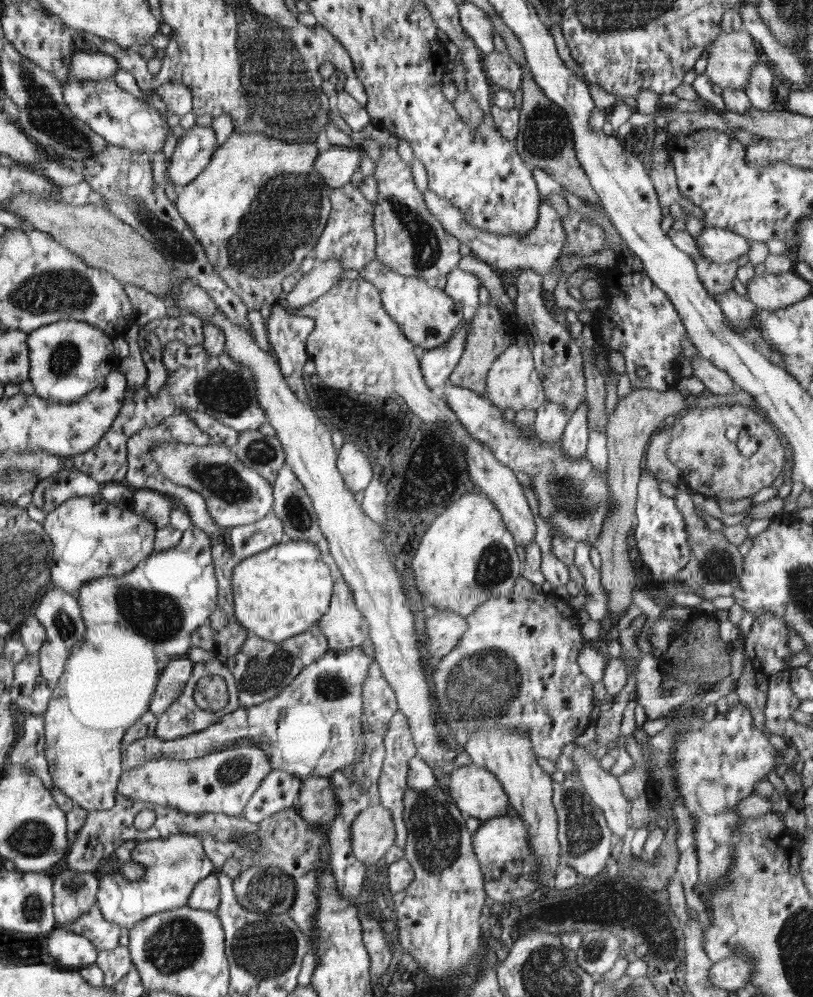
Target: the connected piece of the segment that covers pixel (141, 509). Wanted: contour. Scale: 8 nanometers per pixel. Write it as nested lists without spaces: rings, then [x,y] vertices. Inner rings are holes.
[[[151,488],[134,491],[134,513],[148,518],[156,528],[164,528],[170,523],[170,513],[176,505],[173,499]]]

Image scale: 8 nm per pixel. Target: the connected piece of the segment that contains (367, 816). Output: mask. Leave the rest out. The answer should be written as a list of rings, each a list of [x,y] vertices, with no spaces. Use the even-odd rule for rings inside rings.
[[[372,805],[355,817],[351,826],[352,854],[367,868],[375,865],[395,844],[397,830],[390,809]]]

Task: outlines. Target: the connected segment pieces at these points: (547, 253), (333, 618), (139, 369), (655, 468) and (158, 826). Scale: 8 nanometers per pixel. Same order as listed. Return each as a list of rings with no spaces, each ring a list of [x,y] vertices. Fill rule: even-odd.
[[[429,188],[425,193],[425,200],[427,200],[432,214],[439,218],[447,232],[455,236],[460,244],[469,246],[476,258],[499,271],[529,268],[543,276],[544,291],[553,291],[556,288],[559,278],[555,275],[553,268],[555,268],[556,259],[563,251],[568,236],[560,217],[556,214],[556,209],[550,205],[548,200],[542,199],[541,201],[538,225],[524,236],[521,234],[492,234],[474,228],[463,219],[463,212],[459,208]]]
[[[333,569],[333,593],[328,610],[321,616],[318,626],[326,634],[332,651],[345,651],[359,646],[366,656],[375,660],[374,644],[370,640],[366,619],[357,609],[348,583]]]
[[[134,324],[125,333],[124,339],[128,342],[130,354],[121,359],[120,372],[125,375],[127,388],[137,390],[143,387],[148,378],[148,370],[144,364],[139,346],[139,325]]]
[[[666,427],[661,432],[658,432],[656,436],[652,436],[652,442],[648,444],[647,460],[644,461],[644,464],[646,469],[650,469],[660,480],[669,480],[672,483],[678,483],[682,481],[682,471],[667,458],[666,448],[668,447],[668,443],[670,443],[670,429]]]
[[[120,794],[116,795],[115,806],[108,811],[87,811],[87,817],[84,826],[78,831],[77,837],[72,843],[71,852],[68,852],[66,868],[78,872],[97,872],[98,865],[103,858],[114,854],[115,850],[128,842],[136,840],[137,844],[142,841],[165,839],[168,835],[177,835],[178,833],[178,810],[168,810],[166,805],[145,803],[141,800],[130,800],[128,797]],[[145,810],[155,811],[155,823],[146,830],[138,830],[134,826],[135,816]],[[172,814],[172,820],[170,820]]]

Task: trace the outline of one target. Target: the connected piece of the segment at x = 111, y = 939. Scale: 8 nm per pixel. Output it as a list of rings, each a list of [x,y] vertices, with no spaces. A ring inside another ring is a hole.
[[[98,905],[92,907],[90,913],[80,917],[70,925],[61,926],[68,932],[86,937],[99,950],[110,950],[119,946],[120,927],[104,919]]]

